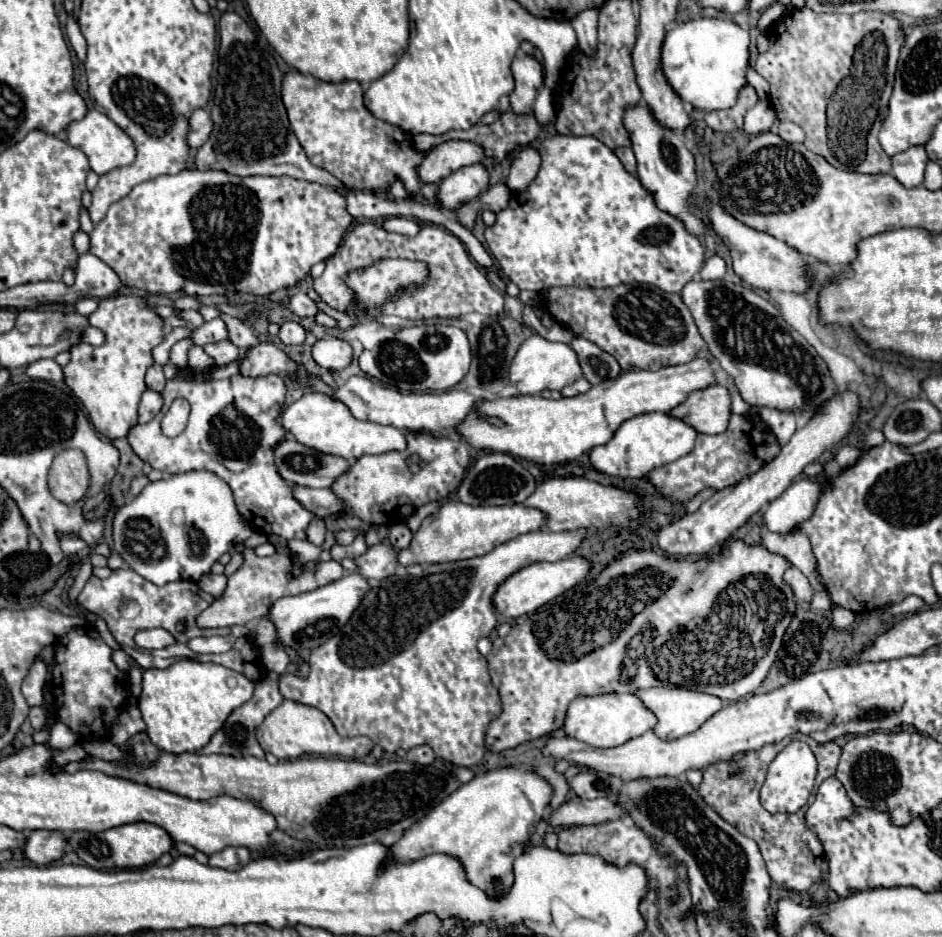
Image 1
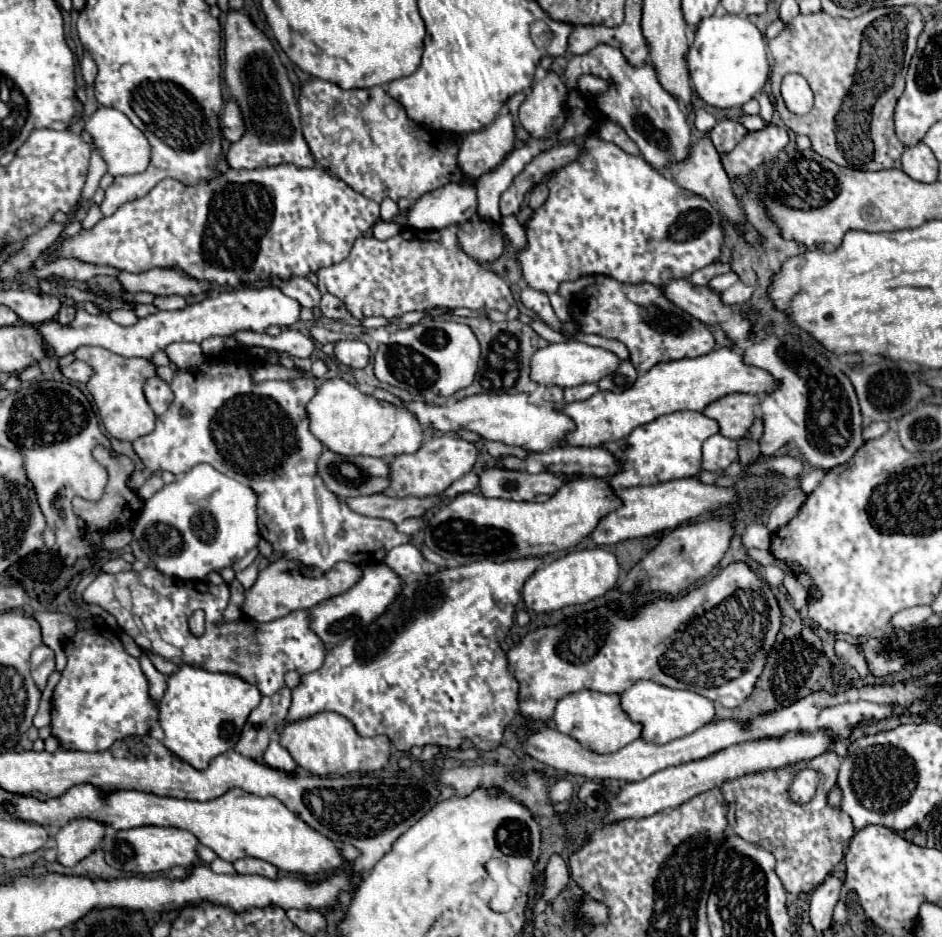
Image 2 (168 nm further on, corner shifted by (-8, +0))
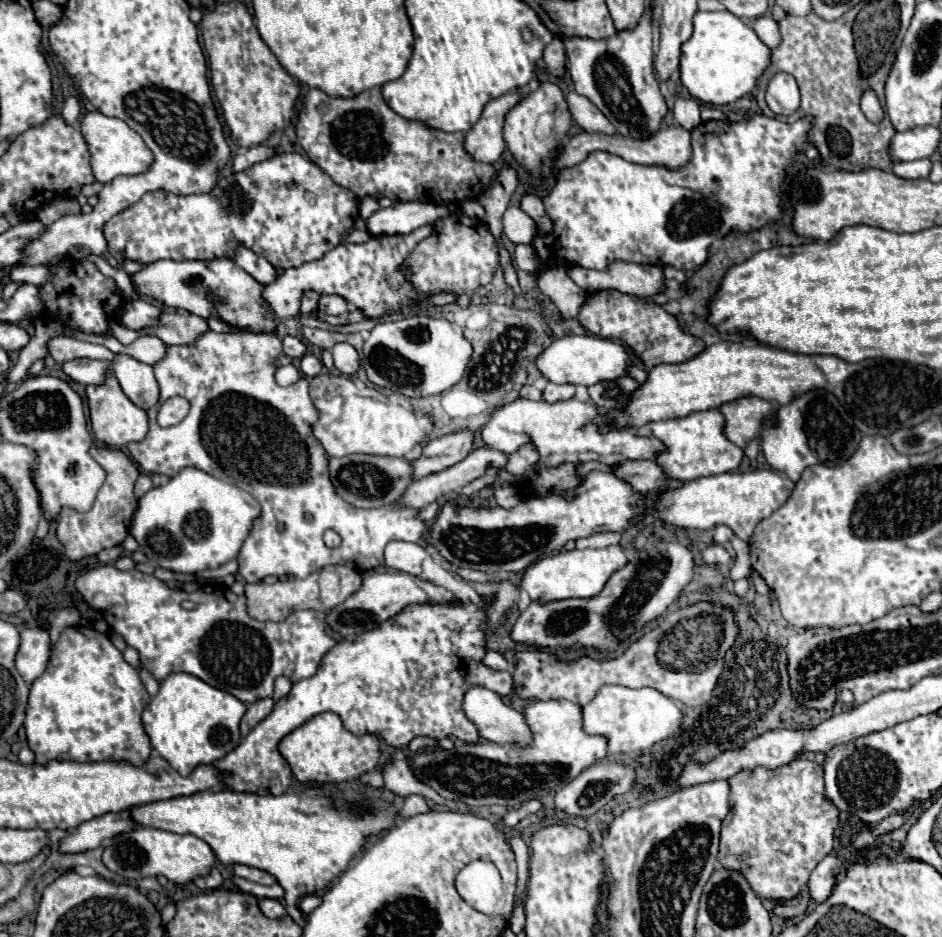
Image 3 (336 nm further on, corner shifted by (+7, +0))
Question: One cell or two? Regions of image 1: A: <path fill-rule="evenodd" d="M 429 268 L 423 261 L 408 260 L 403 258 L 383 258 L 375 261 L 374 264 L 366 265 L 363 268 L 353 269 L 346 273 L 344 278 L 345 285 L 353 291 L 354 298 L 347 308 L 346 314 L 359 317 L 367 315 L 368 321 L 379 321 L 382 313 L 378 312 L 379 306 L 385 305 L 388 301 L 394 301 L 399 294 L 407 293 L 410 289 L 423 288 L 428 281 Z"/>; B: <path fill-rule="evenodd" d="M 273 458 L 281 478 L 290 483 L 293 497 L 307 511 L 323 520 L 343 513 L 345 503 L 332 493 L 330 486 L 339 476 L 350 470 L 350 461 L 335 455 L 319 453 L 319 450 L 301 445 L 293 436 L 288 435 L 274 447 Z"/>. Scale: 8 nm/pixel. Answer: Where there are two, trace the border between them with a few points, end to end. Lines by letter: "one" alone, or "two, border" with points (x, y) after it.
A: one
B: two, border (290, 484), (296, 483), (308, 487), (329, 488)

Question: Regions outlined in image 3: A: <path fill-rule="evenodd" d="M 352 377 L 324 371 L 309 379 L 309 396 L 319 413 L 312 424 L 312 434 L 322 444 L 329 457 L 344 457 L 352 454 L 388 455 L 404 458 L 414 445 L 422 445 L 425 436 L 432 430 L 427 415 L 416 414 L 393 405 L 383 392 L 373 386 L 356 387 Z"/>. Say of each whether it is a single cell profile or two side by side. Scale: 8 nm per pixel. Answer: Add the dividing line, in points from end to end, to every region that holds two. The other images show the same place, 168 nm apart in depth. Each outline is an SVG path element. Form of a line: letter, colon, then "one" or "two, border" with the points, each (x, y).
A: one

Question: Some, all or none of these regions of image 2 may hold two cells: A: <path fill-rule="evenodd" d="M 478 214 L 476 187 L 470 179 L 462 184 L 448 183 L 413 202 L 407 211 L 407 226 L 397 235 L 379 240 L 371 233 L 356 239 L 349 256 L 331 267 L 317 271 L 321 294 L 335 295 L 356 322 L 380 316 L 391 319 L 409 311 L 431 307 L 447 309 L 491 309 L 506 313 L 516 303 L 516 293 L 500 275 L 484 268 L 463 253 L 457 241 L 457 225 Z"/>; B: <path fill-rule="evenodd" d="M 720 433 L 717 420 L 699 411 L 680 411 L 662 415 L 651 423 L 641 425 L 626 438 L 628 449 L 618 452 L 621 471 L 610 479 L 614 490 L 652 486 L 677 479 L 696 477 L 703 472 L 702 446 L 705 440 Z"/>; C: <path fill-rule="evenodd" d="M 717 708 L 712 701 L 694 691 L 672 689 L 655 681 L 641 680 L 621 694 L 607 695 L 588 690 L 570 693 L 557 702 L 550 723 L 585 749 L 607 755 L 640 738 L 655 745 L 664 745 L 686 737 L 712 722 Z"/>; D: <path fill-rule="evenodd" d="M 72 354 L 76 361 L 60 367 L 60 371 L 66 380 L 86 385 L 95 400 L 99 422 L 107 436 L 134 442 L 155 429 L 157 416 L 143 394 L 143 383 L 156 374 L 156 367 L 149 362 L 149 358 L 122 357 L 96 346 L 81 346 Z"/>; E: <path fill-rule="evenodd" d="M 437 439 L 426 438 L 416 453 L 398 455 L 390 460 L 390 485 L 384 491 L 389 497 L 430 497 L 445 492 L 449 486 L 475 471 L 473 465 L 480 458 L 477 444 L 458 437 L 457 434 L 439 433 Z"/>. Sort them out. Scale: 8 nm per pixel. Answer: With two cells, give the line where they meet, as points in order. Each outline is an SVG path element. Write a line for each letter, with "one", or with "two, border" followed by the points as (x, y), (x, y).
A: two, border (407, 226), (410, 225), (421, 230), (438, 229), (446, 226), (454, 227)
B: one
C: two, border (620, 694), (619, 706), (632, 720), (641, 726), (641, 737)
D: two, border (76, 360), (84, 360), (93, 369), (93, 373), (86, 384)
E: one

